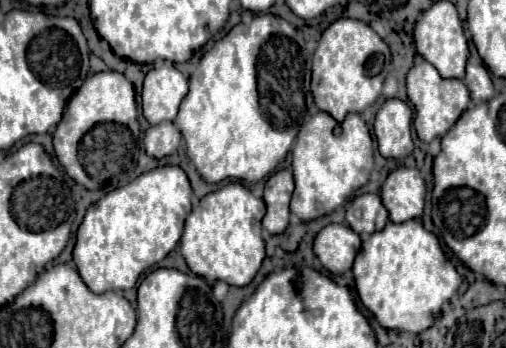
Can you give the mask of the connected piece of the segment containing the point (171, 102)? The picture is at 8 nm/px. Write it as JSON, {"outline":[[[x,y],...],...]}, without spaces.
{"outline":[[[156,62],[144,78],[142,114],[150,124],[174,120],[182,98],[188,94],[186,76],[172,62]]]}

